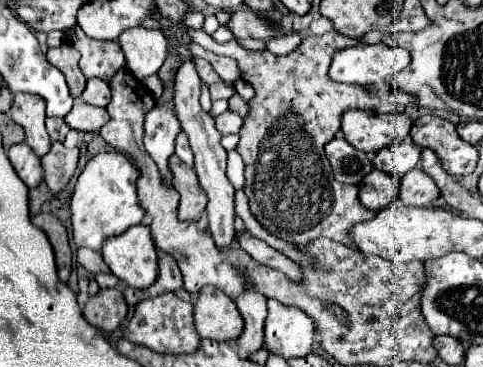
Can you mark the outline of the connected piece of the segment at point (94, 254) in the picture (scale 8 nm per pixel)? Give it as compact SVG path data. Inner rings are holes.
M80 247L80 249L76 251L76 259L78 259L78 263L80 263L82 267L86 267L90 273L110 271L108 265L104 263L104 259L102 259L102 255L100 255L98 251L92 251L92 249L86 249L86 247ZM82 257L86 257L86 259L82 259Z

